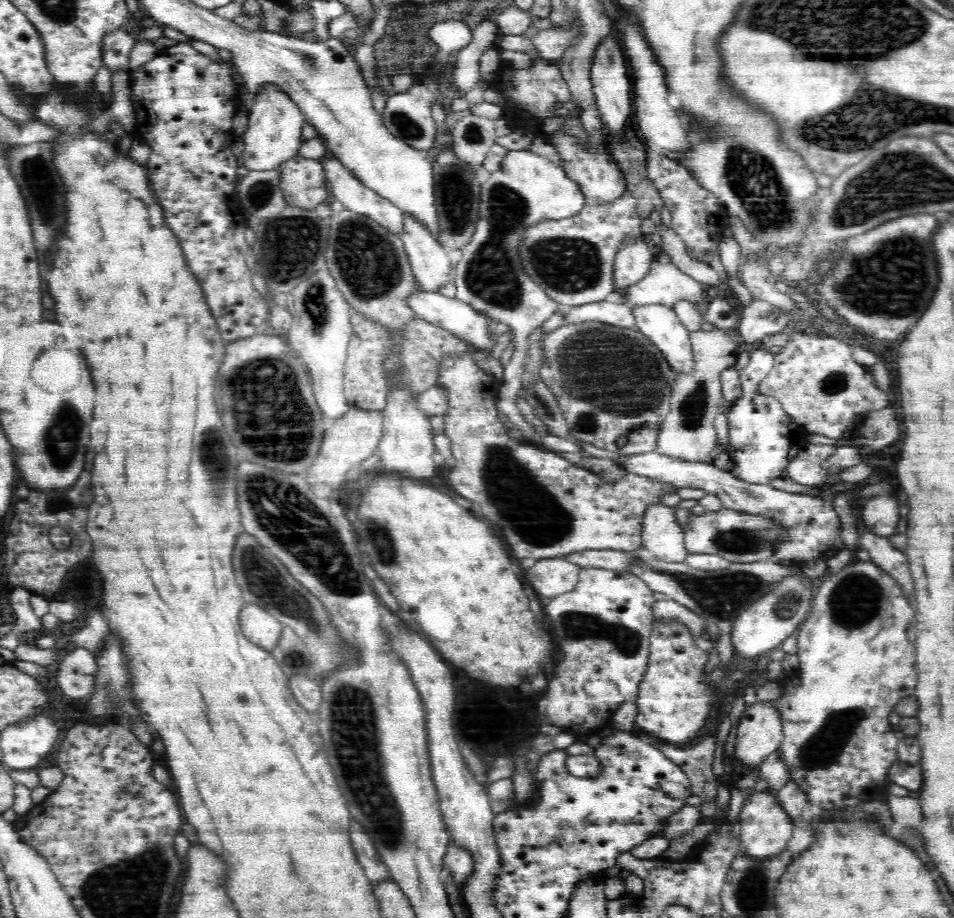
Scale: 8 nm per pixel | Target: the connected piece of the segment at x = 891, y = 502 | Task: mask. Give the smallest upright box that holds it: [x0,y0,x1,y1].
[862,496,900,537]

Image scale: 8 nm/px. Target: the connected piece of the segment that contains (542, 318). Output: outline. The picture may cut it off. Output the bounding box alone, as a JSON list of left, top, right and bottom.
[453,150,585,446]

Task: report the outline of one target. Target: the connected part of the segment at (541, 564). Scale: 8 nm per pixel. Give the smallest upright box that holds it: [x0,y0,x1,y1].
[526,557,581,600]

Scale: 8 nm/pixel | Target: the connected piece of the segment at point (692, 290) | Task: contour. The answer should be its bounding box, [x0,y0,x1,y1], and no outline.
[619,253,708,307]

